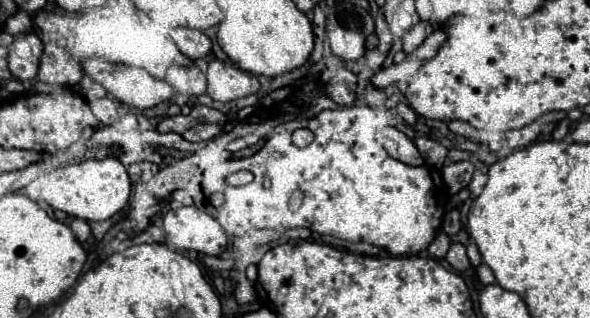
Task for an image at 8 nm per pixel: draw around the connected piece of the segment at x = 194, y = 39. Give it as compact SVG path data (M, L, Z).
M175 28L171 32L173 42L177 44L179 52L185 54L191 60L203 58L205 54L209 54L211 50L211 40L201 32L201 30L193 30L193 28Z

